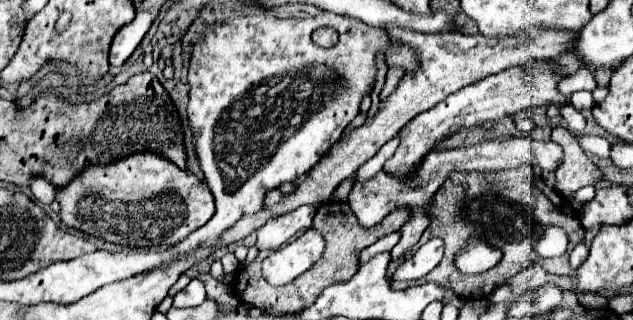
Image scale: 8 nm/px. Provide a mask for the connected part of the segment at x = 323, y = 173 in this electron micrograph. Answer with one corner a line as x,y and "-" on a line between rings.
385,26
383,28
389,36
389,40
411,46
415,56
417,56
417,70
407,72
397,90
379,104
379,110
373,118
369,118
363,126
351,130
347,136
339,138
331,146
331,150
313,166
313,170
305,176
295,186
295,192
283,196
283,200
275,206
269,206
267,210
251,216
243,216
231,230
227,230
221,238
223,246
235,244
243,238
247,238
251,232
259,230
265,220
273,216
283,216
293,210
297,210
303,204
309,206
319,206
321,202
327,202
333,194
333,190
349,176
357,172
361,164
365,164
369,158
377,154
377,150
389,142
409,120
413,120
417,114
433,108
437,102
441,102
445,96
461,90
463,86
469,86
473,82
479,82
481,78
487,78
495,72
513,68
513,66
525,66
531,60
541,60
541,58
557,58
563,52
571,52
579,32
569,32
569,30
555,30
555,28
543,28
543,26
527,26
517,34
509,36
483,36
483,34
463,34
463,32
439,32
439,34
425,34
417,32
411,28
403,26

